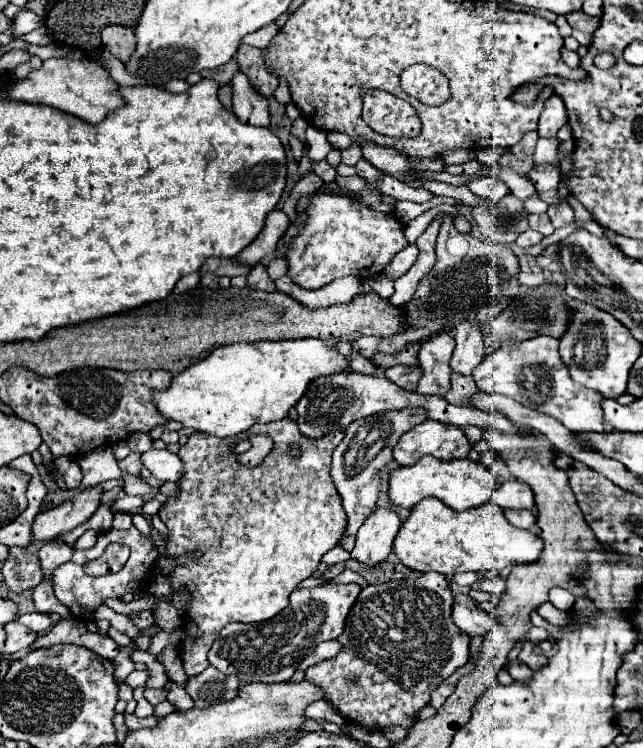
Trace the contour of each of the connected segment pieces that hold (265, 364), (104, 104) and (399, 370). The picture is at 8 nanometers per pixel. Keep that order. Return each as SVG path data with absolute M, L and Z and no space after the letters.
M317 338L303 340L283 340L283 342L237 342L223 348L217 348L205 360L191 364L187 370L173 376L169 390L155 392L155 406L165 418L183 422L185 428L213 434L219 438L235 438L241 432L247 432L253 424L269 424L283 420L289 410L301 400L309 384L319 376L339 374L351 370L351 356L345 356L333 348L327 348Z
M49 58L43 62L39 70L29 72L25 80L19 80L11 86L9 98L33 104L47 104L67 114L73 114L89 124L101 122L107 112L121 108L125 104L123 96L119 96L119 84L109 76L105 64L85 58L85 60L69 60L69 58Z
M395 364L395 366L387 368L383 374L387 380L395 382L397 386L401 386L405 390L417 390L417 382L419 382L423 370L421 370L421 366L403 366L403 364L397 366Z

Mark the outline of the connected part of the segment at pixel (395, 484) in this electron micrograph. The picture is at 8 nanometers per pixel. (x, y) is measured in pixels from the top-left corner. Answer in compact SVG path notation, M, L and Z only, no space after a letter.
M423 456L413 466L399 466L389 472L389 504L411 510L423 498L437 498L453 510L467 510L491 500L495 490L493 474L479 462L471 460L437 460L433 456Z

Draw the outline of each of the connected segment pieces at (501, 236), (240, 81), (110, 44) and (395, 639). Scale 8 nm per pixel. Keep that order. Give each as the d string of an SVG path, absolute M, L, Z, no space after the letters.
M507 194L495 206L473 208L471 216L489 242L513 244L519 234L529 230L529 214L525 212L523 202L513 194Z
M237 72L233 78L233 112L245 124L269 126L267 102L253 90L249 78L245 78L241 72Z
M107 26L101 32L103 48L109 50L115 58L119 58L123 64L127 64L129 56L135 52L135 30L127 26Z
M437 572L365 586L347 616L345 632L337 638L343 644L341 652L331 660L323 660L307 668L305 676L311 682L321 684L327 700L351 724L375 728L381 732L387 732L385 728L389 726L411 730L417 722L419 710L429 704L429 694L469 660L469 636L457 630L457 626L453 624L451 604L453 596L449 590L449 582Z

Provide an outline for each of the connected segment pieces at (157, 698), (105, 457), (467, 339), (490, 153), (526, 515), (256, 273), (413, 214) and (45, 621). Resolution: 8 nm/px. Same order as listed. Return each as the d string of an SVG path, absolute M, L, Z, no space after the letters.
M146 688L144 691L144 697L152 705L156 706L157 704L167 699L167 692L165 692L164 689Z
M111 448L91 450L89 454L83 454L77 462L83 472L81 486L95 486L123 476L117 466L117 460L111 454Z
M461 324L455 328L455 352L451 358L451 370L469 376L473 368L483 360L483 338L479 324Z
M485 148L485 150L477 150L477 160L481 164L495 164L505 154L507 154L507 150L503 150L503 148Z
M505 510L505 518L507 518L513 526L525 528L525 530L529 530L529 528L537 522L537 518L535 518L529 510Z
M257 264L257 266L251 268L251 272L247 274L247 286L253 288L253 290L265 290L265 292L277 290L275 288L275 282L267 274L265 264Z
M433 196L431 200L419 204L411 201L398 201L395 206L394 215L403 223L407 223L410 220L415 219L422 213L435 208L435 206L441 206L441 204L451 204L451 206L461 206L463 202L459 200L453 200L453 198Z
M41 612L23 614L23 616L19 616L19 622L25 624L27 628L31 628L33 632L45 632L45 630L51 628L51 618L49 618L49 614L41 614Z

